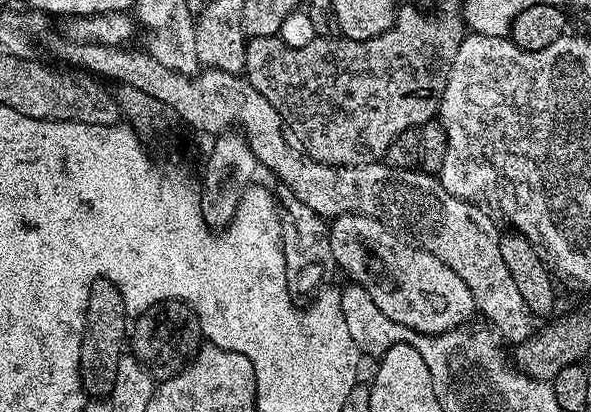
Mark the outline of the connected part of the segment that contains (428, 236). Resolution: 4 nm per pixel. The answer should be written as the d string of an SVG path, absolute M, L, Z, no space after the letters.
M62 39L53 45L53 53L59 60L70 61L71 64L77 65L73 67L80 67L98 78L110 77L111 80L118 81L116 83L118 86L138 89L147 95L151 95L157 100L158 106L165 108L166 105L167 108L174 109L191 128L198 129L201 133L217 135L228 130L230 128L228 125L237 124L238 127L236 128L247 138L248 145L258 162L264 168L266 165L286 185L287 188L285 189L290 194L296 196L307 207L311 207L311 210L317 212L321 218L332 219L342 217L344 213L361 213L365 217L383 223L386 229L390 229L402 241L414 245L417 249L426 249L428 253L435 255L435 259L439 259L447 267L451 267L451 271L455 271L455 275L459 275L459 279L463 279L463 283L467 283L467 287L477 304L476 312L480 316L482 313L490 321L488 324L502 338L505 336L509 340L510 346L517 345L533 336L535 325L533 326L531 323L533 321L530 311L522 296L519 295L519 290L515 287L515 282L511 279L506 264L503 263L502 252L499 251L499 230L497 231L496 223L485 214L484 208L458 197L452 197L442 187L436 176L424 171L393 169L384 163L338 167L325 165L313 157L306 157L304 152L287 136L279 111L275 111L275 107L271 107L271 103L267 103L267 99L263 99L263 95L259 95L259 91L255 91L255 87L251 87L251 83L246 81L244 76L233 76L221 70L206 68L197 73L196 76L185 77L175 70L168 70L167 67L163 67L163 64L157 63L145 51L128 53L129 51L128 48L116 45L83 45L68 39Z

